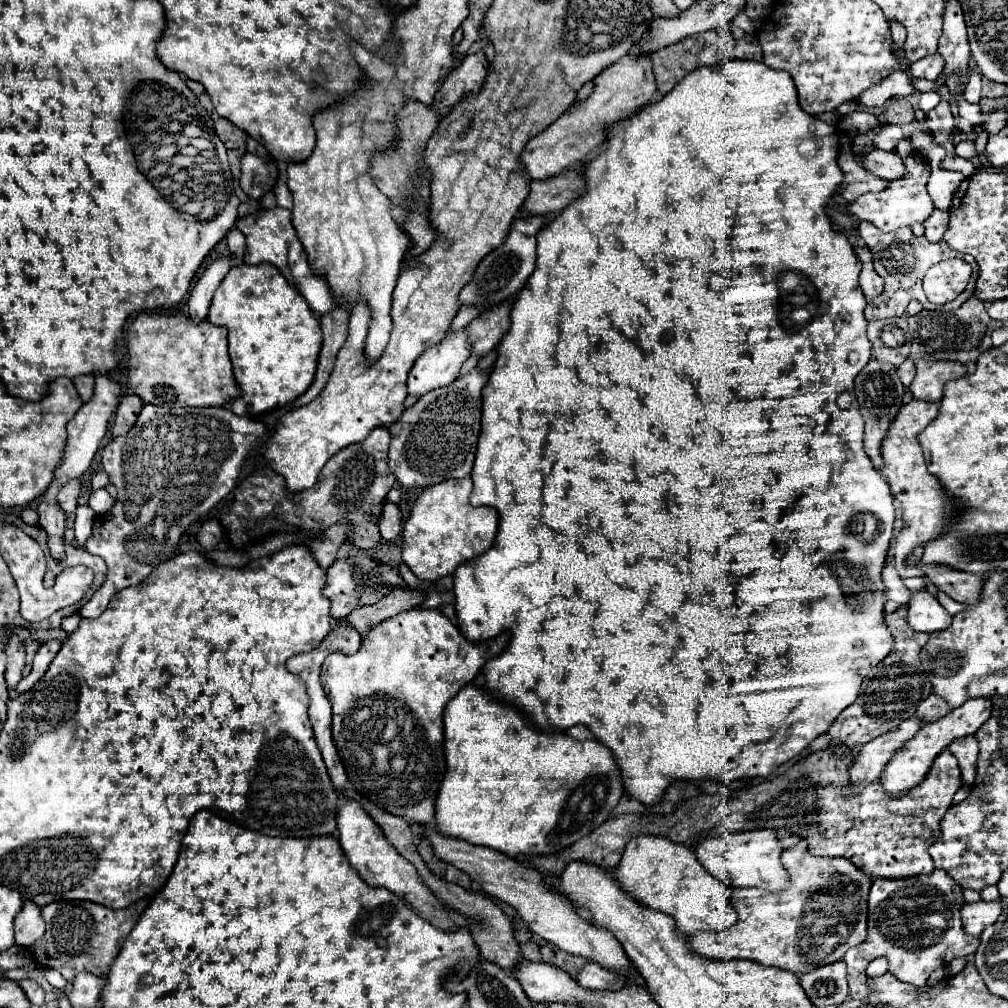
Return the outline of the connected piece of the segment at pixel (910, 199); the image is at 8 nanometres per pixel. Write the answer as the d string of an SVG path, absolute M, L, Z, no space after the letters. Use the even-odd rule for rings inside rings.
M912 153L910 157L906 157L904 163L906 163L904 179L892 181L886 191L866 193L866 195L858 197L854 203L850 203L848 211L852 215L856 215L860 221L874 223L882 231L896 231L900 227L926 221L930 217L932 209L934 209L934 203L932 203L930 195L926 193L926 181L928 181L928 175L930 175L930 165L918 153Z

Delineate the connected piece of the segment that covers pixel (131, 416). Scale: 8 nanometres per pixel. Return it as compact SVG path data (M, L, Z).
M128 393L120 401L116 417L114 417L114 425L112 425L112 435L114 437L120 437L120 435L124 435L124 433L128 433L132 429L132 425L136 423L136 417L140 413L140 407L142 407L142 401L134 393Z

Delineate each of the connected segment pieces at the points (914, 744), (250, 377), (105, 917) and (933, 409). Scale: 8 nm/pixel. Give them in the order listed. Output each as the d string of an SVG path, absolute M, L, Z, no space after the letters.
M974 697L974 699L968 699L964 705L952 709L948 715L938 719L936 723L924 723L924 727L910 739L910 743L906 743L902 747L902 751L898 751L884 767L882 777L880 777L880 783L884 785L884 789L892 795L900 795L900 793L912 789L914 785L918 785L924 779L924 775L928 773L928 767L932 765L934 757L942 749L946 749L956 737L974 735L978 731L978 727L982 727L990 719L990 713L992 713L992 701L988 697Z
M232 267L214 293L207 320L228 329L228 351L242 395L226 405L236 415L254 417L286 407L312 385L322 345L320 323L276 267Z
M144 897L130 907L116 911L104 905L96 905L92 901L54 901L42 909L46 933L30 947L30 951L40 967L60 971L68 983L72 983L72 979L82 971L106 977L110 965L120 953L120 947L124 945L126 937L130 935L132 927L136 925L148 903L150 897Z
M912 399L908 405L904 405L900 409L900 413L896 415L896 419L890 425L890 431L886 433L884 443L882 443L882 457L884 457L882 473L886 475L886 479L892 487L892 493L896 495L896 499L900 503L900 511L902 511L902 519L904 519L904 529L896 537L896 545L894 545L894 553L898 551L898 555L894 555L894 567L900 577L912 577L912 569L908 569L904 565L912 547L924 545L928 541L934 541L934 539L946 535L946 531L950 527L954 527L960 517L956 497L948 495L948 491L944 491L944 485L936 479L936 475L928 473L924 455L922 455L922 447L918 441L918 435L926 429L926 425L936 415L938 415L936 403Z

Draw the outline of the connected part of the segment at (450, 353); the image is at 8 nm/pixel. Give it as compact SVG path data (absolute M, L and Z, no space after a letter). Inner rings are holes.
M460 329L460 331L456 331L456 333L448 335L448 337L444 337L438 345L430 347L428 351L424 351L424 355L420 355L418 361L414 363L414 367L412 367L410 375L408 375L408 383L406 383L408 385L408 395L420 399L422 395L426 395L426 393L430 393L434 389L450 385L458 377L458 371L460 371L462 363L468 357L470 357L470 345L466 341L464 329Z

